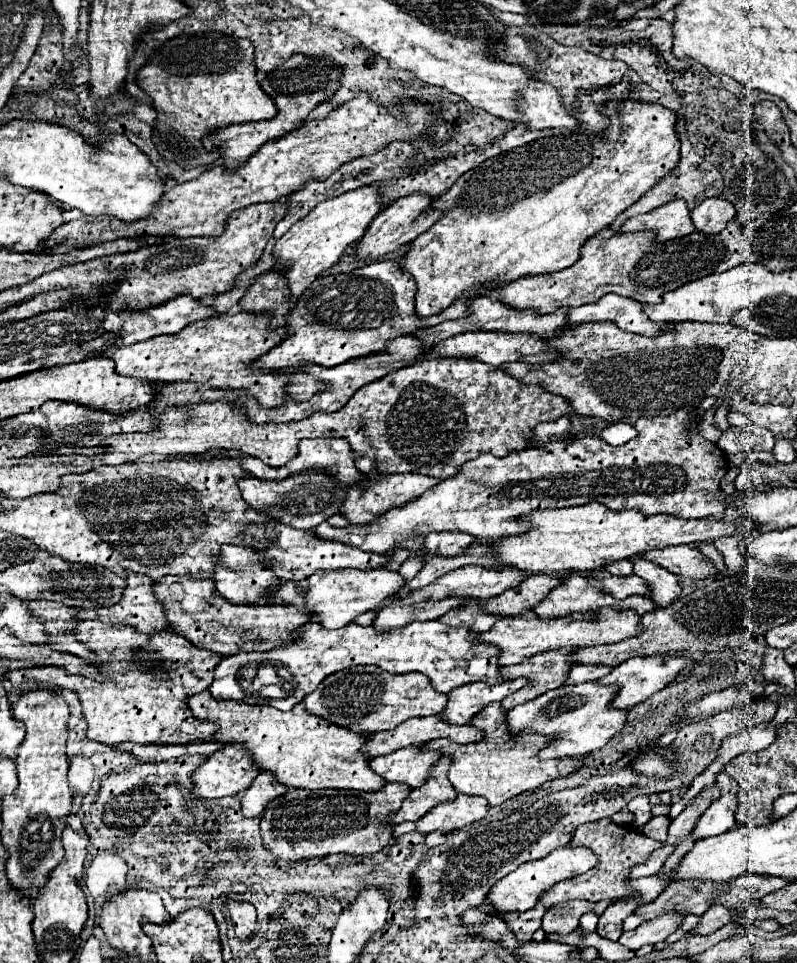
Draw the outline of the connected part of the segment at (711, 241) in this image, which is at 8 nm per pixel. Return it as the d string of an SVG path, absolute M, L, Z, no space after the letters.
M732 220L720 234L700 234L698 230L694 230L692 234L684 236L684 238L674 238L674 240L666 240L666 242L658 242L656 234L650 232L620 232L614 234L610 238L598 238L592 236L586 246L582 246L582 256L580 260L566 268L560 270L558 274L538 274L538 276L530 276L530 278L518 278L518 282L510 282L506 286L500 288L500 300L512 308L518 310L538 310L540 314L548 314L552 310L558 310L562 306L582 306L582 304L592 304L598 302L598 298L602 298L602 292L614 292L618 296L628 296L628 298L636 298L642 304L656 304L662 300L662 294L676 290L678 286L710 276L714 272L726 272L738 264L746 264L746 262L756 262L758 258L762 258L762 254L758 254L758 248L752 246L752 240L758 236L758 230L748 232L746 222L738 224L736 220Z

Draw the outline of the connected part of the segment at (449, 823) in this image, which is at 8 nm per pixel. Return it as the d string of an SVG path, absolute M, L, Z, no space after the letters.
M458 794L454 802L444 802L432 808L424 818L416 822L416 830L430 834L436 830L460 830L466 824L482 820L488 814L488 802L480 796Z

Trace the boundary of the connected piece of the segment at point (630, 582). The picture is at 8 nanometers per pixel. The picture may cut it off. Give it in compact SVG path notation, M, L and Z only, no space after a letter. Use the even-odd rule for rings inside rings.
M594 570L594 572L588 572L588 576L594 576L596 580L600 580L604 590L614 594L614 598L618 598L618 600L624 600L634 594L638 594L638 596L650 594L646 582L642 582L642 578L638 578L634 574L632 576L612 576L606 570Z

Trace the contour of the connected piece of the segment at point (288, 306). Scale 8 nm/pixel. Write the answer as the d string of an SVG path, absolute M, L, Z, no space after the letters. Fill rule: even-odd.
M278 270L262 274L240 300L240 306L246 312L274 312L270 328L284 326L294 304L296 302L290 302L290 290L286 290L286 278L282 278Z

